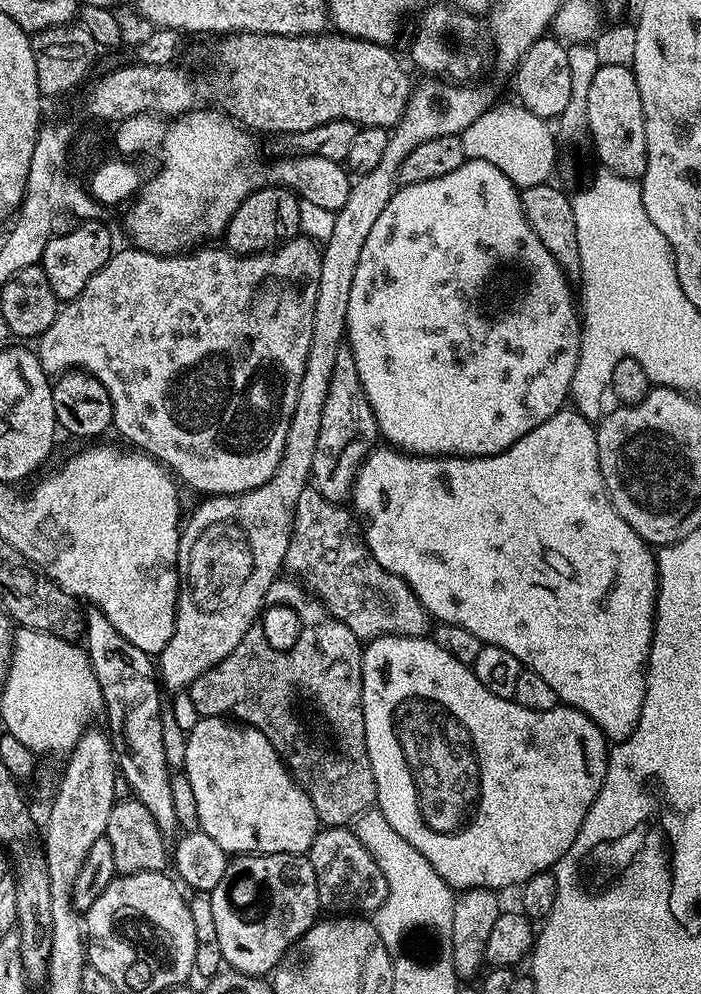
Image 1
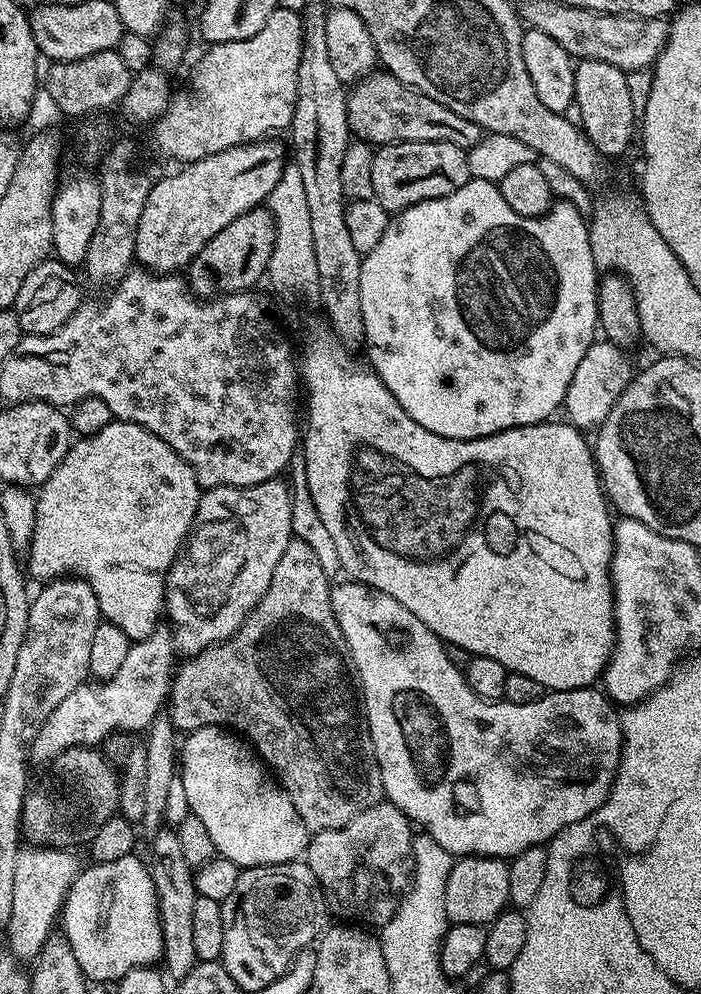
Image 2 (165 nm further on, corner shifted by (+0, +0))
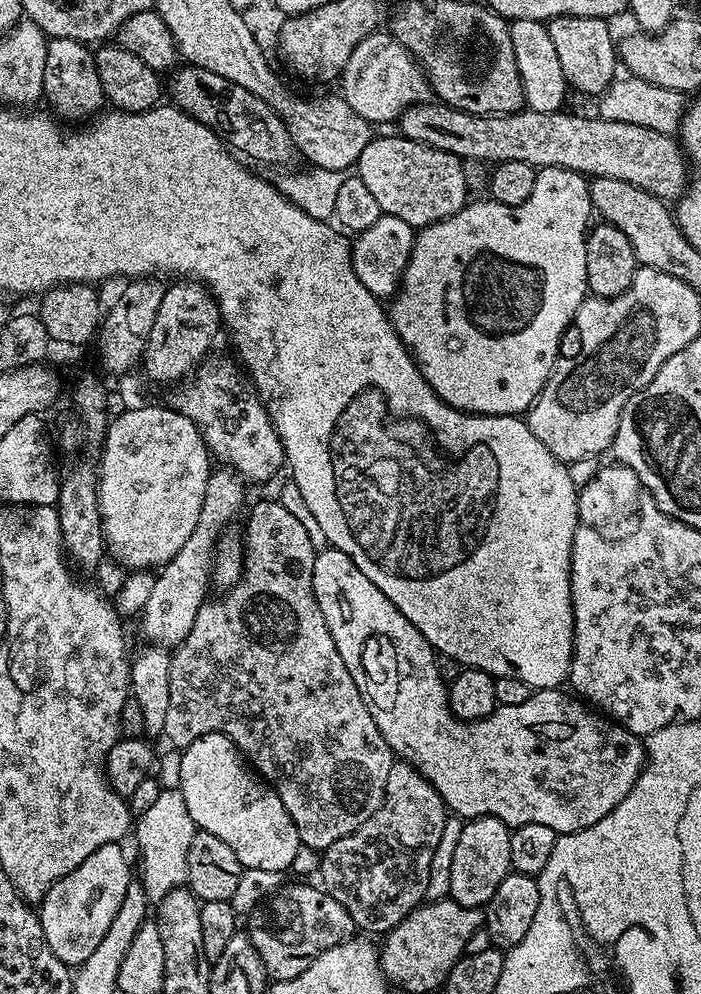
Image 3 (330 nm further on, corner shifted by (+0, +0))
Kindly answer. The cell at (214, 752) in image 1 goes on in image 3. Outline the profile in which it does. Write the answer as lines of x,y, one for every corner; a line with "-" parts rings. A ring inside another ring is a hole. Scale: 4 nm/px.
221,732
202,734
188,748
179,753
180,781
178,787
182,798
186,798
186,810
190,810
190,818
196,823
201,832
214,834
214,838
222,838
226,846
230,846
237,855
238,862
244,868
257,868
258,870
274,870
283,873
296,860
296,855
302,852
302,845
298,838
298,830
286,814
286,806
282,806
282,798
278,798
276,789
265,782
250,767
244,759
240,747

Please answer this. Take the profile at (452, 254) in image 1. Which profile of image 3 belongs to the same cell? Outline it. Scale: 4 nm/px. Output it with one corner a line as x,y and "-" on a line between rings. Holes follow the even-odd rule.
542,168
536,173
534,191
530,198
526,198
526,202
518,206
506,206
491,198
473,199
454,215
428,224
415,233
412,255
404,265
404,275
398,285
398,291
390,300
392,325
401,342
411,352
412,359
419,366
436,397
444,400
451,408
456,408
459,412
474,412
477,416
520,416
527,413
538,398
542,386
546,386
560,353
560,340
564,337
564,331
572,324
572,319
576,317
582,302
589,295
586,241
590,228
588,219
593,219
594,209
588,185
589,181
581,173
569,168

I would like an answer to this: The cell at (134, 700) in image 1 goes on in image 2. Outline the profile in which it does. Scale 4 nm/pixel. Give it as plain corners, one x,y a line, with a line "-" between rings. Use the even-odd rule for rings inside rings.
161,827
160,831
151,837
150,844
152,844
150,871
152,881
156,887
156,897
160,907
160,921
162,922
162,936
164,938
162,964
165,964
163,967
169,977
179,978
190,974
190,970
198,962
194,954
196,877
193,865
188,864
185,855
182,854
182,846
178,842
178,834
171,827

